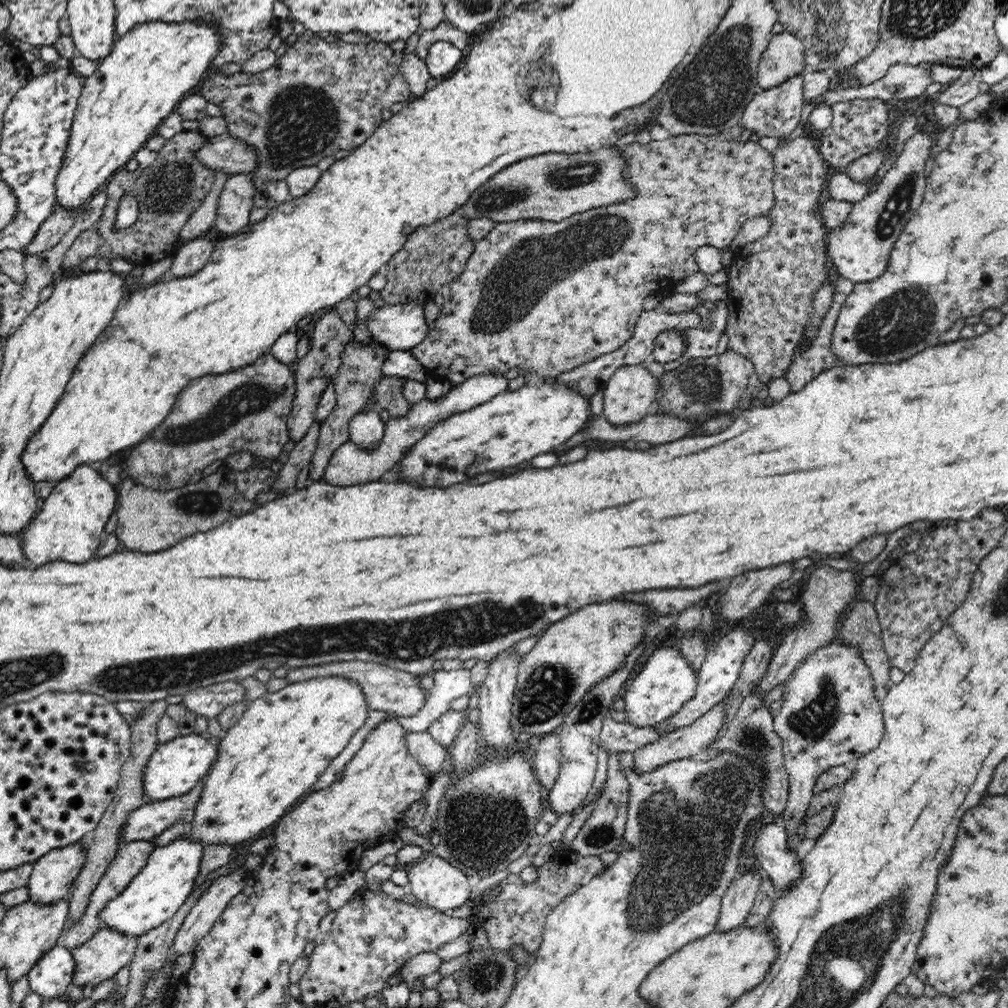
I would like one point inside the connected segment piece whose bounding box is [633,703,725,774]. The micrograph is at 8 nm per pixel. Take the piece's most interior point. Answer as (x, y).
(691, 741)

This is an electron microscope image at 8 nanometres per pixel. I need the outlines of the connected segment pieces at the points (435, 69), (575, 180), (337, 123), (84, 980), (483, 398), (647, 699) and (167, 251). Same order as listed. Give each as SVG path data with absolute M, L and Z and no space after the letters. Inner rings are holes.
M445 41L432 44L424 58L430 75L438 79L445 78L454 72L456 66L459 66L463 53L462 50Z
M613 146L585 154L549 153L526 158L497 172L488 182L474 190L460 207L464 218L491 218L494 222L540 219L558 222L574 214L613 205L632 198L635 188L623 179L627 160Z
M302 36L286 54L278 54L272 68L260 74L248 75L239 71L234 75L222 75L212 70L199 94L209 103L220 106L228 134L256 150L258 166L252 170L252 181L258 192L266 194L266 181L285 179L293 170L314 166L340 150L359 148L383 122L382 108L414 98L410 85L401 76L403 54L379 41L350 44L339 40L328 44L318 38Z
M101 928L89 941L84 942L78 948L70 949L74 964L76 964L76 976L72 983L84 989L88 984L98 987L101 982L112 979L124 966L132 963L134 953L140 936L126 936L111 928Z
M478 374L467 378L459 385L454 385L448 394L440 398L434 400L426 398L414 403L403 417L391 417L385 422L383 439L372 450L359 447L350 439L336 448L330 457L322 480L324 483L335 486L348 487L384 479L392 472L397 462L402 460L405 452L415 442L418 442L418 439L421 439L430 427L438 424L446 417L488 402L497 394L507 390L508 381L504 374Z
M674 647L656 649L630 682L623 698L626 721L634 726L654 726L671 717L693 694L697 685L697 674L687 658Z
M198 129L182 130L174 138L166 140L164 147L158 150L156 160L149 167L134 171L122 168L111 176L103 187L108 200L95 227L104 240L97 250L98 258L120 257L135 266L145 266L172 256L172 246L179 240L182 226L198 210L214 184L215 171L196 159L197 151L206 147L208 142L209 139ZM126 194L133 194L137 198L138 218L129 227L116 229L119 202Z

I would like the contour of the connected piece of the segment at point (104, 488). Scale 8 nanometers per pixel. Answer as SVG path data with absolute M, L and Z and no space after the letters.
M89 464L77 466L66 478L57 482L52 493L42 500L43 506L40 513L22 532L23 552L29 566L44 566L55 561L84 563L93 559L96 550L104 540L104 527L117 508L118 494L115 487Z

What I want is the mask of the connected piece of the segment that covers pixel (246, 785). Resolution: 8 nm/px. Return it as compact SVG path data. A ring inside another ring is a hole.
M324 676L324 678L310 678L310 680L294 682L294 684L288 683L278 692L267 692L264 696L247 702L247 707L240 720L232 728L225 731L224 738L219 740L217 746L218 758L216 758L214 766L209 768L207 776L204 778L200 798L194 807L192 820L187 825L186 837L192 842L201 842L204 848L210 846L210 844L227 844L233 847L235 844L244 842L244 840L256 838L260 832L264 832L266 829L271 830L274 824L289 811L290 806L294 806L302 798L302 794L312 790L313 784L326 770L328 764L340 754L341 750L346 748L352 735L364 724L369 710L370 708L365 701L365 694L363 694L359 684L341 676Z

